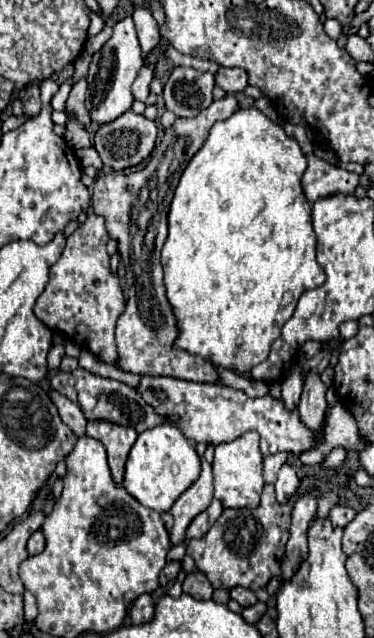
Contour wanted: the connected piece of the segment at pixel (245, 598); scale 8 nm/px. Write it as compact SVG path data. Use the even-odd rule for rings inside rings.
M233 587L229 593L231 593L231 599L235 599L241 607L251 607L251 605L257 603L255 593L247 587Z

